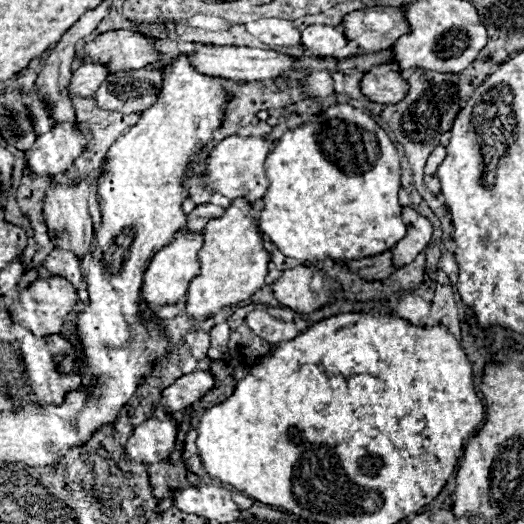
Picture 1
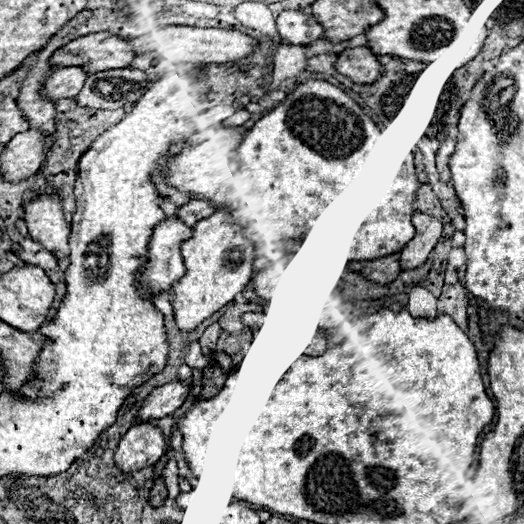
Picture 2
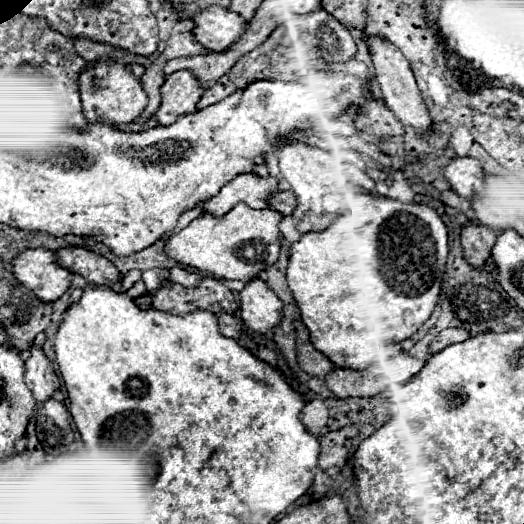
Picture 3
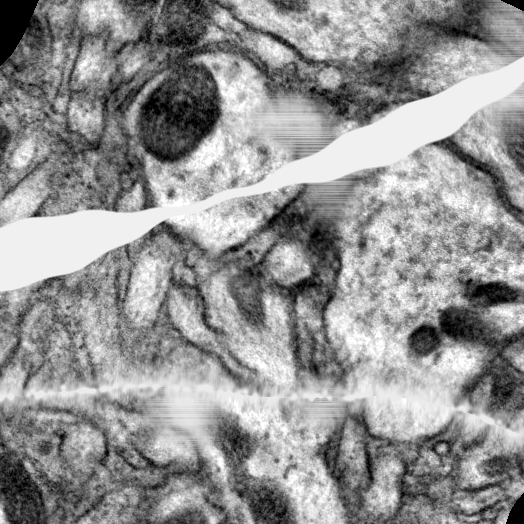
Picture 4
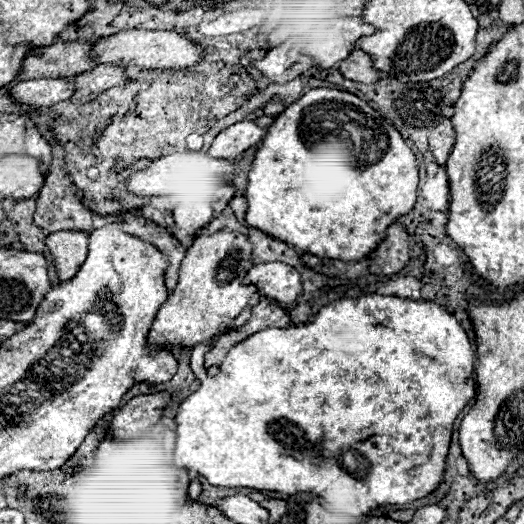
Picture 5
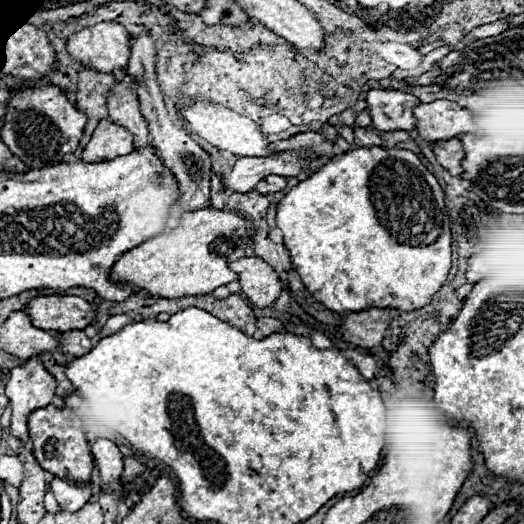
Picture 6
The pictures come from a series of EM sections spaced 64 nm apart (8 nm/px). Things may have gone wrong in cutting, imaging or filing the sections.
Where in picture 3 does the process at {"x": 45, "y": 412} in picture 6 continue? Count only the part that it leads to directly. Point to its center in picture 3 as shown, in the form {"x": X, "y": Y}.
{"x": 3, "y": 396}

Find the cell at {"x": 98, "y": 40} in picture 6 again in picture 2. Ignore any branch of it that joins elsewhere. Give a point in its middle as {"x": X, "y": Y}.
{"x": 25, "y": 155}

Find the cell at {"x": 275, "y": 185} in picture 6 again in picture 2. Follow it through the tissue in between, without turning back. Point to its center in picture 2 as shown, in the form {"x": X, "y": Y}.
{"x": 195, "y": 211}

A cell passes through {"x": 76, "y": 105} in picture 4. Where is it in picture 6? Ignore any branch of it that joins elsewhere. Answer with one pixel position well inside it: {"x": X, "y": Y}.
{"x": 391, "y": 111}

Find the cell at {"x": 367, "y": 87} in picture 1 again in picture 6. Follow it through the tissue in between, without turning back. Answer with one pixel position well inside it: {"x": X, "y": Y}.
{"x": 450, "y": 155}

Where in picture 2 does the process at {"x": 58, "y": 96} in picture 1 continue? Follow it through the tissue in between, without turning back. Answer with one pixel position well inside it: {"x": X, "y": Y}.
{"x": 40, "y": 110}

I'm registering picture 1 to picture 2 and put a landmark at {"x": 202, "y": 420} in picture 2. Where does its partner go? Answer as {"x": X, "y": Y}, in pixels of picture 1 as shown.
{"x": 212, "y": 419}

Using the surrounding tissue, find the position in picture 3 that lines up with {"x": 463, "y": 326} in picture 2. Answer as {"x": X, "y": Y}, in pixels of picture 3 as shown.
{"x": 315, "y": 471}

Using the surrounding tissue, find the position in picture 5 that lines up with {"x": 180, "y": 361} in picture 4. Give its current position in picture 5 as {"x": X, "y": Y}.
{"x": 150, "y": 232}

